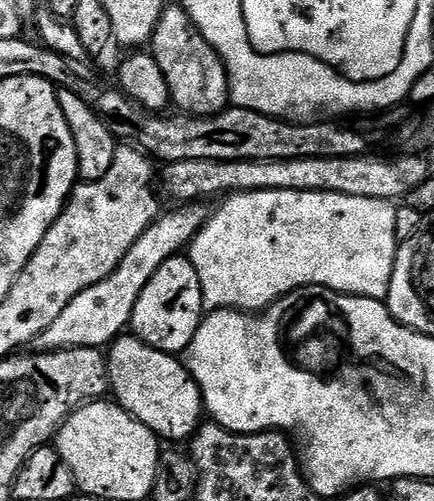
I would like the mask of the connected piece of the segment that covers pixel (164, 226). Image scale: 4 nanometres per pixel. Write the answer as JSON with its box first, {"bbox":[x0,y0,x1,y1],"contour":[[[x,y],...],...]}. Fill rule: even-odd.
{"bbox":[38,201,209,351],"contour":[[[192,201],[187,205],[180,205],[177,211],[165,210],[155,223],[130,245],[130,251],[116,269],[98,285],[90,285],[90,289],[82,289],[78,297],[62,309],[62,314],[54,320],[54,325],[40,334],[38,343],[46,351],[65,351],[71,347],[107,348],[112,340],[119,339],[125,334],[126,328],[132,322],[134,305],[138,305],[138,297],[142,289],[146,289],[146,281],[158,273],[158,265],[172,255],[181,254],[195,239],[205,223],[209,212],[204,211],[205,204]]]}

